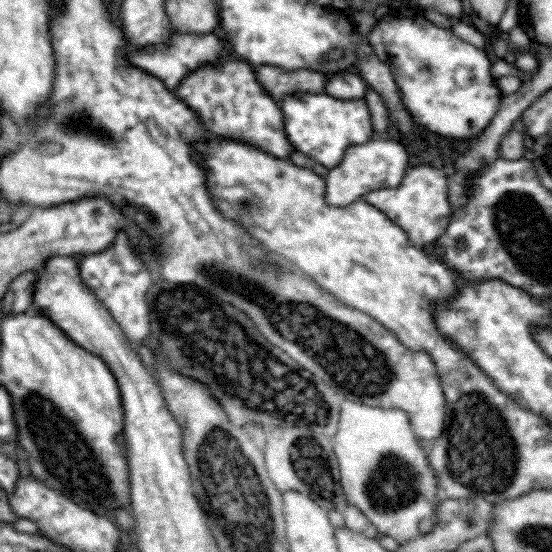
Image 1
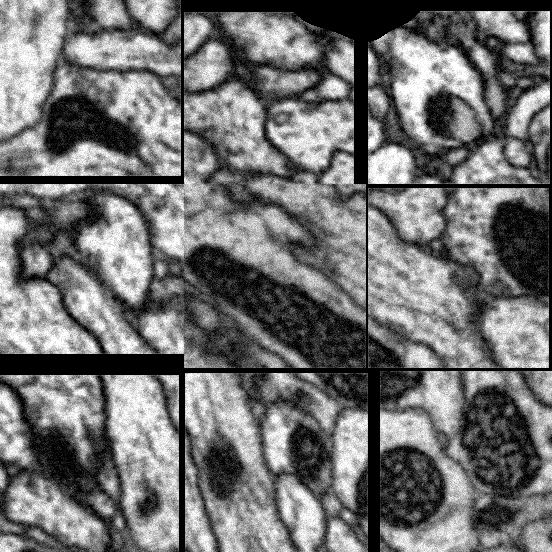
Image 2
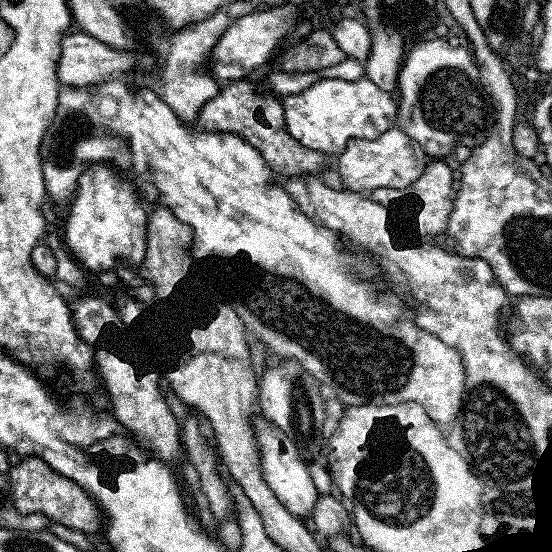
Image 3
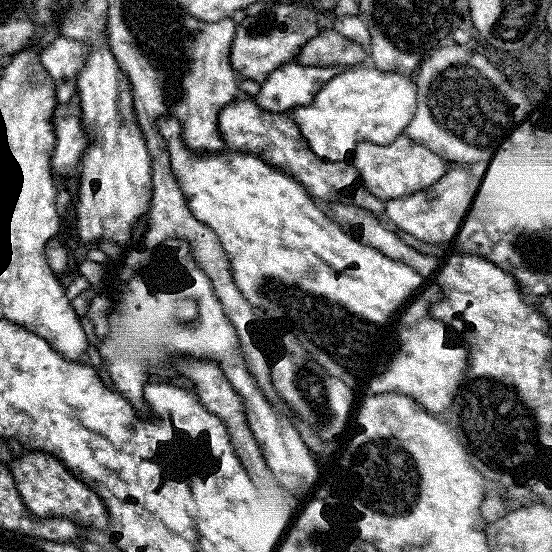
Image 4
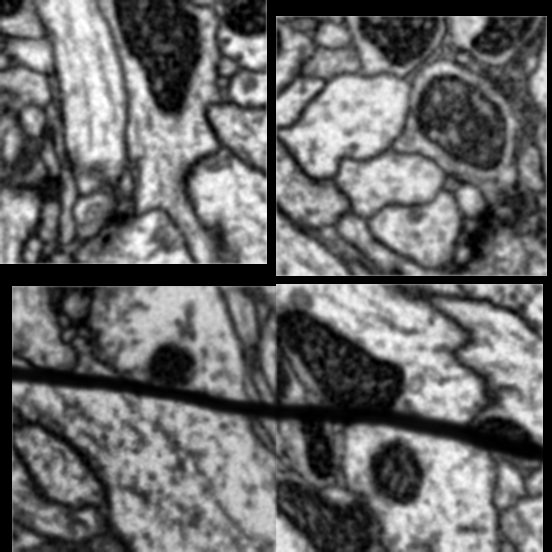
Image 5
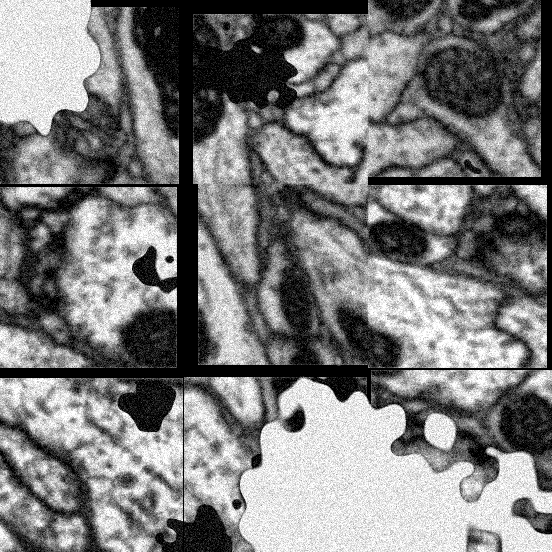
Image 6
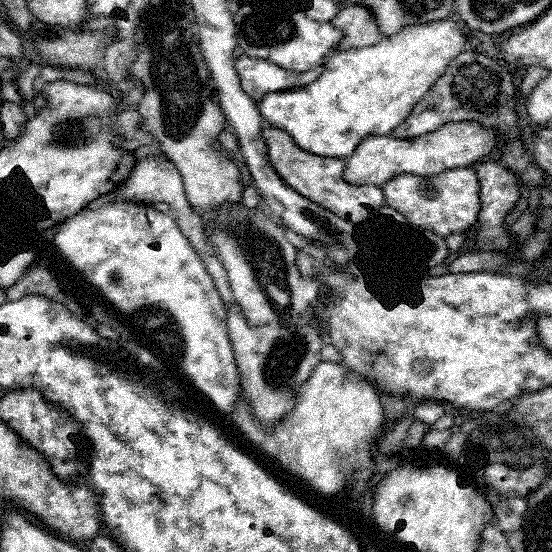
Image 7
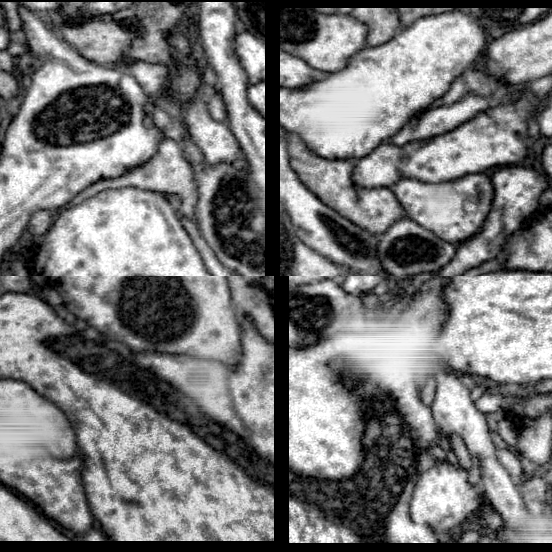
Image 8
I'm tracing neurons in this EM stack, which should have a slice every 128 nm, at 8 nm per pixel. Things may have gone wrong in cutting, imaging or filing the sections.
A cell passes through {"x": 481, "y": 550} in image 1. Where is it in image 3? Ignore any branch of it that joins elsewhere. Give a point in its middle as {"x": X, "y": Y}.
{"x": 491, "y": 525}

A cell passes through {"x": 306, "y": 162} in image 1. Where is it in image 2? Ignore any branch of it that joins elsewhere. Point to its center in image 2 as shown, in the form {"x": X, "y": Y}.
{"x": 306, "y": 181}

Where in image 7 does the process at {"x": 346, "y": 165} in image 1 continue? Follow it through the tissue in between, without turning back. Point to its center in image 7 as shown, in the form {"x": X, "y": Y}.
{"x": 460, "y": 144}

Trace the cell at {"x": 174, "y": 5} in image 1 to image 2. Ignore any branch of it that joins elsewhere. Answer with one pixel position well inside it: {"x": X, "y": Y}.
{"x": 189, "y": 32}

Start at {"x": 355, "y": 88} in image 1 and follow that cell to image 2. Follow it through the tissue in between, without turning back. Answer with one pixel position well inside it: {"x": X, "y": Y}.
{"x": 331, "y": 88}

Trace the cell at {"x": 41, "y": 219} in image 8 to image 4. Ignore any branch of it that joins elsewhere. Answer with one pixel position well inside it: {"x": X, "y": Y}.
{"x": 56, "y": 254}

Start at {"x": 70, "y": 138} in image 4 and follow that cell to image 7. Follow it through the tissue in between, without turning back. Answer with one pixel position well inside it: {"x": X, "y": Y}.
{"x": 13, "y": 120}

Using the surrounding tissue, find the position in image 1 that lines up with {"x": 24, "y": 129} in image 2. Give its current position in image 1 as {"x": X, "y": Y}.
{"x": 28, "y": 138}

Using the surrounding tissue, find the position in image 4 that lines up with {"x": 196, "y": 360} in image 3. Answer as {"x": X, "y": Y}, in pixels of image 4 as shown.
{"x": 205, "y": 365}

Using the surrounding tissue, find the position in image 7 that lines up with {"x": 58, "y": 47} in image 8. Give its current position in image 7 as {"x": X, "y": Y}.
{"x": 60, "y": 57}

